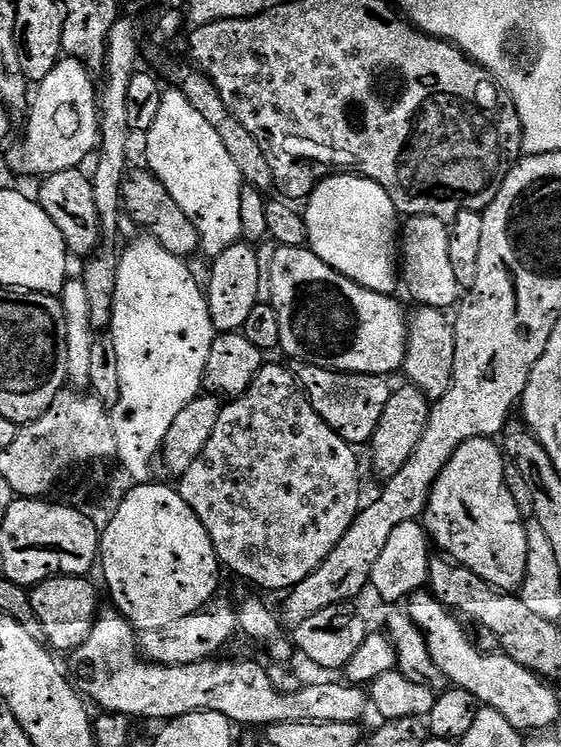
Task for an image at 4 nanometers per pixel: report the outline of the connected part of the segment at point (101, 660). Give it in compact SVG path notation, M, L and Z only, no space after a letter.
M115 610L101 611L97 615L90 630L90 638L86 638L86 642L82 642L82 646L78 646L70 656L73 672L71 675L78 681L79 691L93 705L96 703L100 710L117 712L129 718L141 716L144 720L169 722L191 712L210 711L224 715L236 726L239 724L267 726L282 722L350 722L354 724L363 721L363 716L370 712L370 696L363 687L353 686L347 682L339 682L340 684L308 682L298 690L298 694L282 694L282 690L274 690L274 686L270 686L268 670L263 663L260 665L252 660L224 659L213 658L186 666L166 666L145 660L138 647L137 629L133 628L132 623L122 613Z

